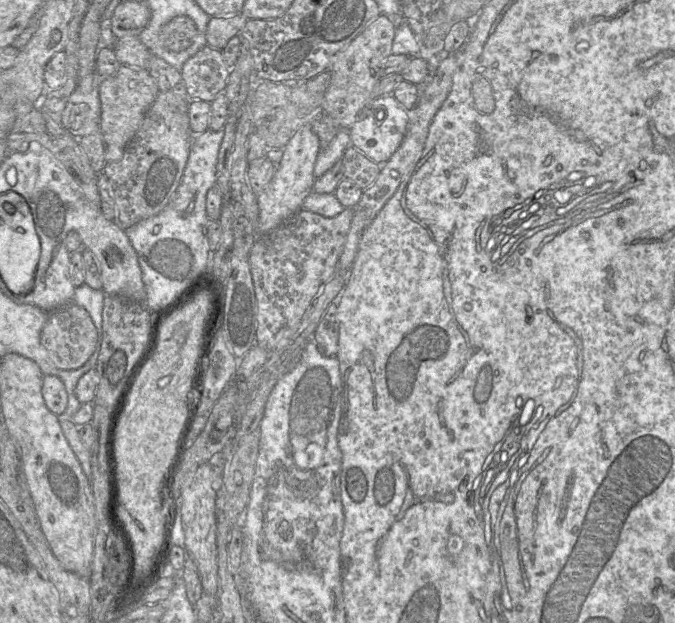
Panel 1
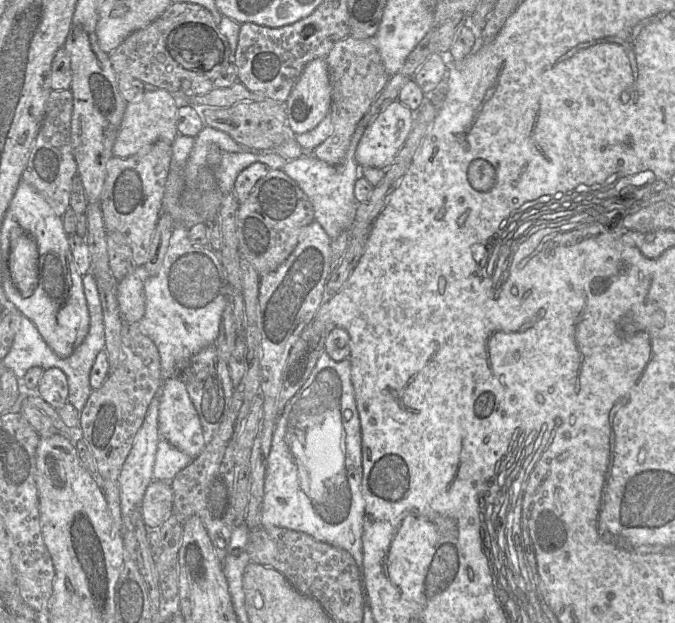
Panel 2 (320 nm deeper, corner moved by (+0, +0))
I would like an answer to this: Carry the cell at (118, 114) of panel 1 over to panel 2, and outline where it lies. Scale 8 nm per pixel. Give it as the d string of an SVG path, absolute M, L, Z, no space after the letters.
M164 89L145 91L140 98L127 104L112 149L114 157L127 158L146 152L157 141L173 144L178 135L177 111L181 106L177 98Z

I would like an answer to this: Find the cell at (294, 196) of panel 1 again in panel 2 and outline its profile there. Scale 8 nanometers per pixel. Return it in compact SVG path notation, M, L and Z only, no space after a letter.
M325 58L310 61L285 102L288 125L295 134L313 130L329 113L332 90Z

